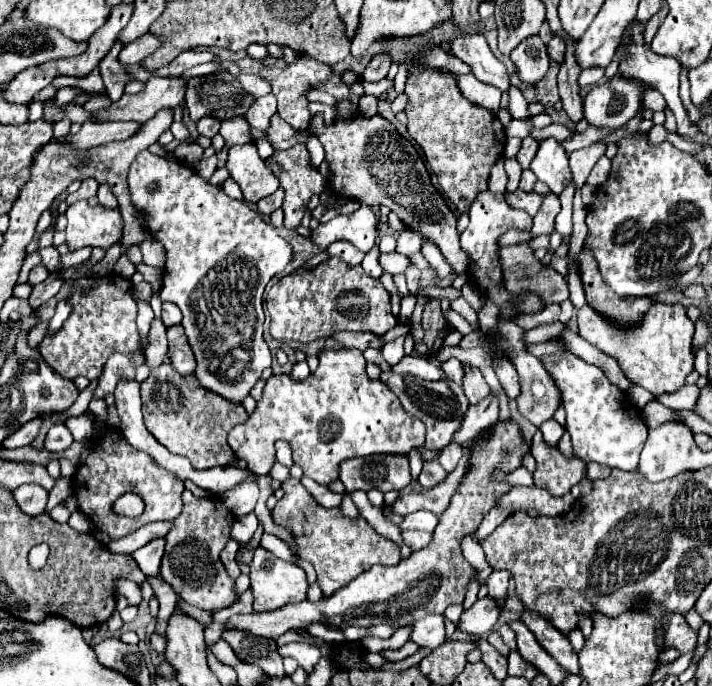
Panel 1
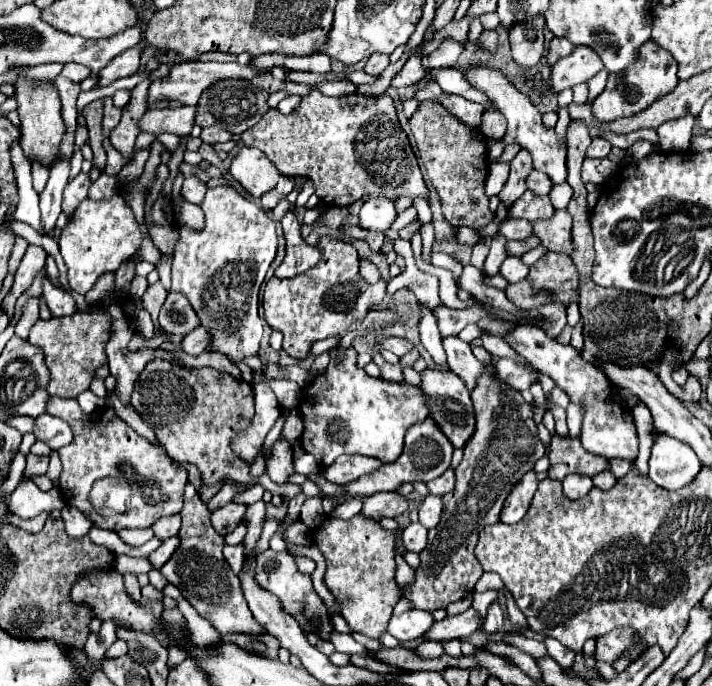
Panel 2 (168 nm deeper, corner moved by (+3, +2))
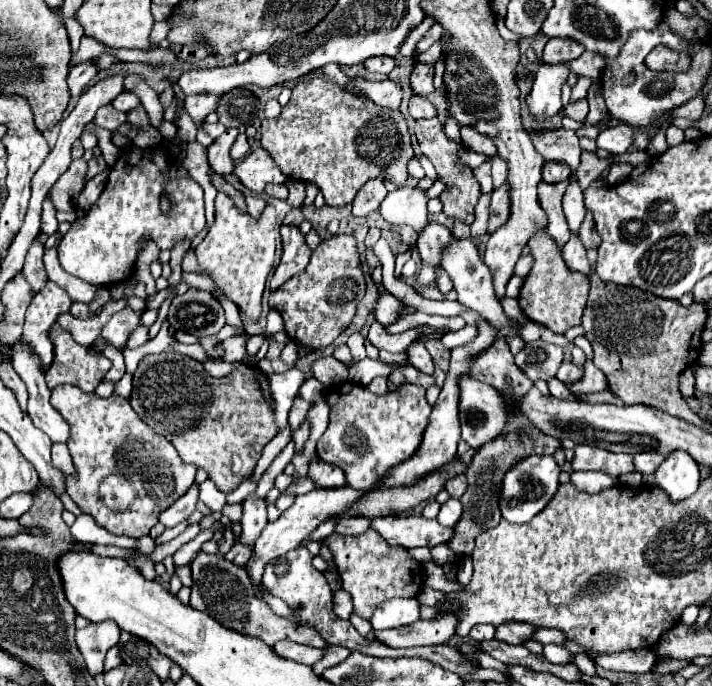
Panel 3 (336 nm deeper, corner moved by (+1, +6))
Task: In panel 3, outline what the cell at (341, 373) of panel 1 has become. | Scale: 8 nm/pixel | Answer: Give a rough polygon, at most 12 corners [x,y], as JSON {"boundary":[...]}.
{"boundary":[[336,386],[316,452],[366,490],[428,424],[422,386]]}

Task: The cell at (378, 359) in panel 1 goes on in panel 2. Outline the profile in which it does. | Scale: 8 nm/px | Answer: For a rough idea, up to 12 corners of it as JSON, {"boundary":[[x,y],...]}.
{"boundary":[[374,354],[376,366],[384,380],[402,382],[402,368],[388,364],[382,354]]}

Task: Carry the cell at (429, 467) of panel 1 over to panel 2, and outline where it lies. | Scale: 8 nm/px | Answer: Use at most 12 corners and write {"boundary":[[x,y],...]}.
{"boundary":[[454,470],[428,482],[430,494],[444,496],[454,490]]}

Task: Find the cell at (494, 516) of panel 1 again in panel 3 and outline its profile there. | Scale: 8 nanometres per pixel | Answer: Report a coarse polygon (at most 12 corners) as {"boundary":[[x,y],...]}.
{"boundary":[[552,456],[524,458],[504,476],[502,518],[532,520],[560,484]]}

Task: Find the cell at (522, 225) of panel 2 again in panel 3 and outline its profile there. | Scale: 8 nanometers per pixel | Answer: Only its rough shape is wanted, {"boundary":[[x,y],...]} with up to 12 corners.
{"boundary":[[542,228],[520,290],[530,320],[562,334],[578,326],[588,276],[568,270]]}

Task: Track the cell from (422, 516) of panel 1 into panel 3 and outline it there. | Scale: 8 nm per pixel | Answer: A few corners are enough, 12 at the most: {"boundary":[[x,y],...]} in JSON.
{"boundary":[[446,500],[436,520],[454,526],[462,514],[460,500]]}

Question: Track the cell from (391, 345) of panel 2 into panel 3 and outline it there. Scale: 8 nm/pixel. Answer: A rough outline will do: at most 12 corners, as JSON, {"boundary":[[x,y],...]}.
{"boundary":[[420,338],[408,346],[414,368],[432,374],[432,358]]}

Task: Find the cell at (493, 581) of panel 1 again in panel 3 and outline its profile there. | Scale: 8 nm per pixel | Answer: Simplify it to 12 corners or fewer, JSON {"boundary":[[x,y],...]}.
{"boundary":[[504,622],[496,638],[522,644],[532,638],[534,628],[526,622]]}

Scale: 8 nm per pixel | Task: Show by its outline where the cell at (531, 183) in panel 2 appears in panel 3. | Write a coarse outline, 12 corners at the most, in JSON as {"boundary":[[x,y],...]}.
{"boundary":[[546,162],[542,180],[548,184],[564,182],[570,176],[568,166]]}

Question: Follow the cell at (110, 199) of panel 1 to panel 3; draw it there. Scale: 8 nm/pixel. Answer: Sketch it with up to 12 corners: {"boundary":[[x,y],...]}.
{"boundary":[[142,105],[128,112],[131,124],[144,128],[150,125]]}

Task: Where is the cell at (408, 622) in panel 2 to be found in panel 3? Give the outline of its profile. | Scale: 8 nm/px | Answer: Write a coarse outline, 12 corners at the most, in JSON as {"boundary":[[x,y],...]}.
{"boundary":[[416,598],[384,602],[370,622],[374,630],[420,620]]}

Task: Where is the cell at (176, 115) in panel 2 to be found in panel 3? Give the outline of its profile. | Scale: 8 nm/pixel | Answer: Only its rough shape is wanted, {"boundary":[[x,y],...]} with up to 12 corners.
{"boundary":[[216,94],[186,96],[184,110],[196,126],[216,110]]}

